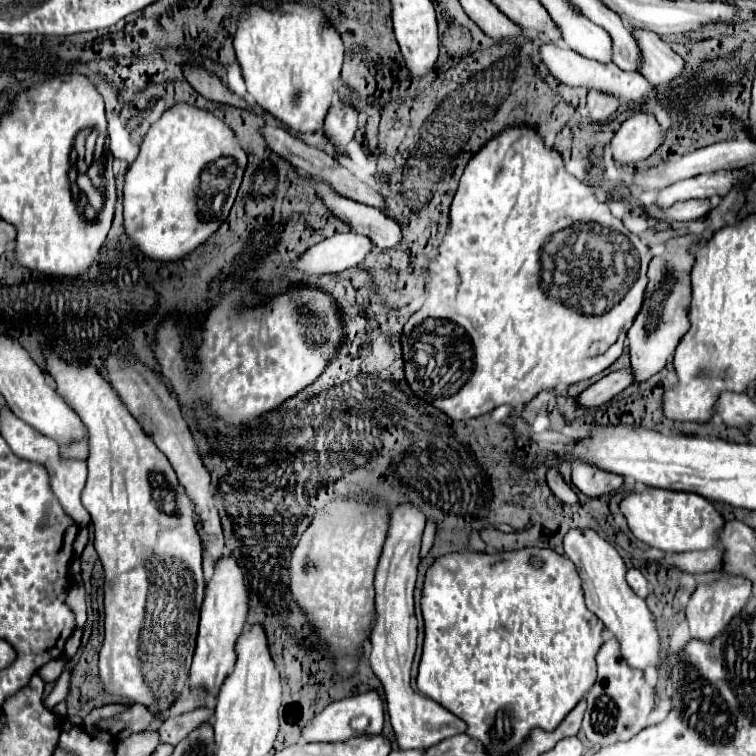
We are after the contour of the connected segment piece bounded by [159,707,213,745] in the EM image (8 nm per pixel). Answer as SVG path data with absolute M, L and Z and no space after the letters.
M199 707L195 711L183 713L179 717L169 717L165 719L165 723L161 723L159 727L159 737L163 743L171 743L177 745L181 743L191 731L199 729L203 723L209 723L213 717L213 709L209 707Z

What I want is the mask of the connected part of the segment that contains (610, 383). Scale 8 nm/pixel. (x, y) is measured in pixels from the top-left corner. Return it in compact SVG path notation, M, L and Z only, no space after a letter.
M623 369L623 371L613 371L609 375L605 375L603 379L599 379L597 383L593 383L591 387L587 387L579 397L577 403L585 409L589 407L599 407L603 403L607 403L609 399L613 399L615 395L619 395L623 389L627 389L633 383L633 371L631 369Z

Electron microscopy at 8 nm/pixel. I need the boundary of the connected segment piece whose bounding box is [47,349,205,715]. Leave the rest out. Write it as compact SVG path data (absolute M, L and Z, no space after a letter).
M47 349L47 369L57 383L57 393L69 401L89 431L89 477L81 501L91 515L95 527L95 551L105 571L105 639L99 651L99 683L107 693L125 699L125 703L141 703L153 715L159 715L179 699L187 685L205 591L201 539L191 517L191 501L181 491L167 457L151 439L147 439L135 417L115 395L113 387L93 367L73 367L63 363L55 351Z

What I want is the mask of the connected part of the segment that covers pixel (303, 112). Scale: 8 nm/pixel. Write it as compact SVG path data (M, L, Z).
M259 5L243 11L233 39L237 61L243 71L247 91L257 107L281 121L299 135L315 133L323 127L335 79L343 65L343 43L339 33L329 25L323 11L299 7L299 13L267 11Z

